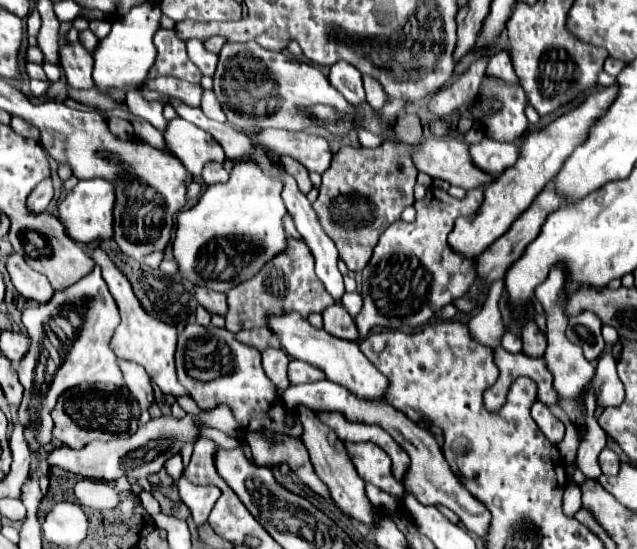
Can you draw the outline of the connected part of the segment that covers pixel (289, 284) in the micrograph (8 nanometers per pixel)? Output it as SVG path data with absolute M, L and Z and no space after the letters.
M289 238L287 254L279 254L255 278L231 288L227 292L227 302L229 302L229 312L225 316L227 320L225 328L233 334L251 326L265 326L267 314L299 312L307 318L311 312L323 312L325 308L335 304L333 296L325 290L325 286L319 282L313 270L313 258L305 242L293 238Z

